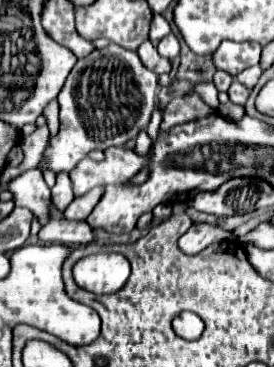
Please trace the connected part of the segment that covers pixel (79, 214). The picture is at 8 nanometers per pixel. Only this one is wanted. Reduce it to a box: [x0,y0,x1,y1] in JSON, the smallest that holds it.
[64,188,102,220]

